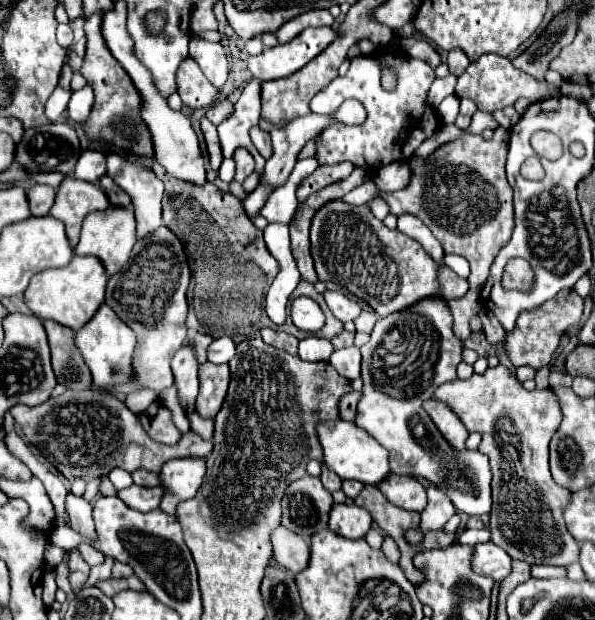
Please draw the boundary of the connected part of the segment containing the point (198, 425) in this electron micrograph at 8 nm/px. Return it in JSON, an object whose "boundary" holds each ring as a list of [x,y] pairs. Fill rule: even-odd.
{"boundary":[[[192,413],[188,419],[190,419],[190,427],[194,433],[200,433],[200,437],[206,437],[208,441],[212,439],[214,419],[202,419],[198,413]]]}

